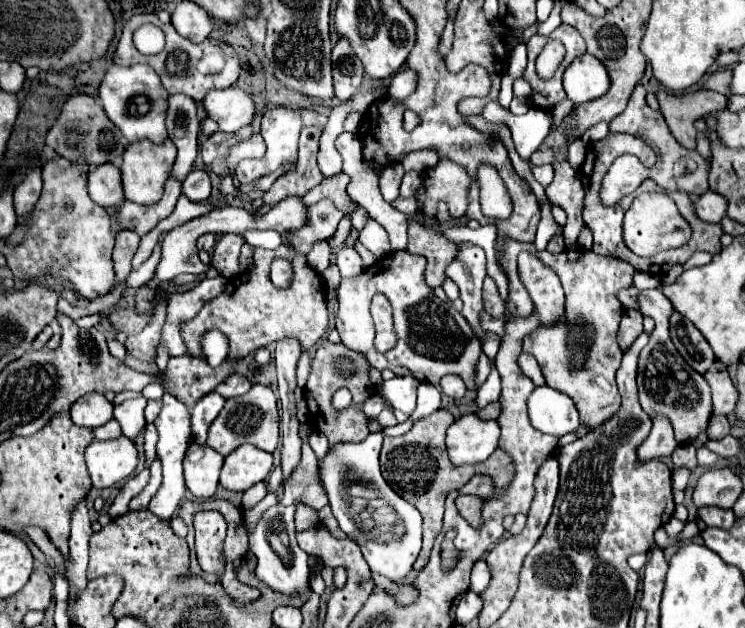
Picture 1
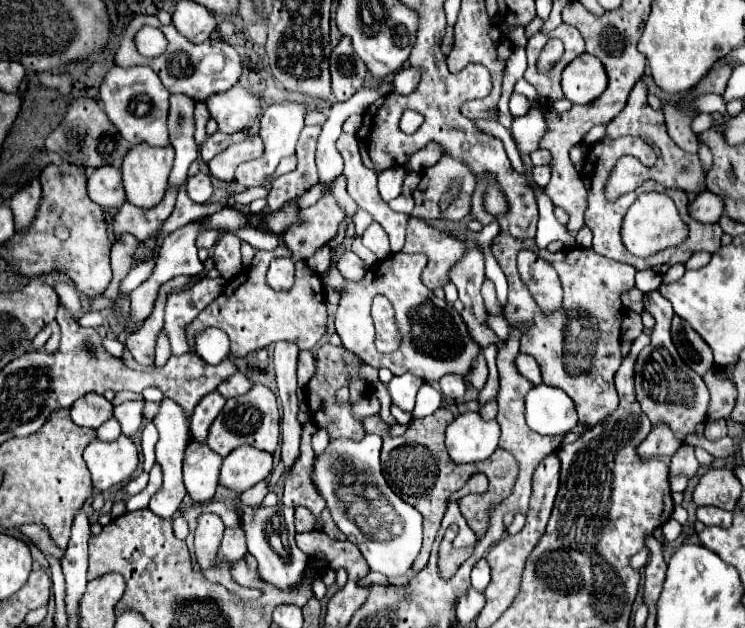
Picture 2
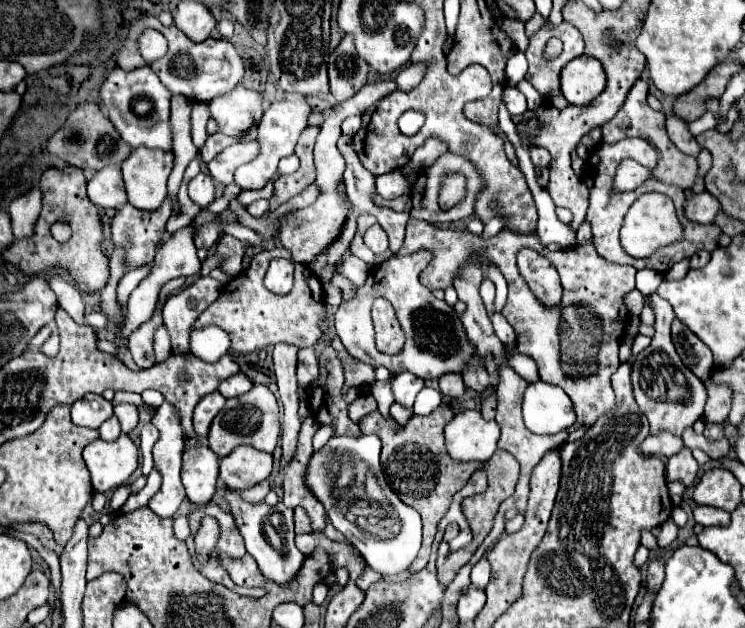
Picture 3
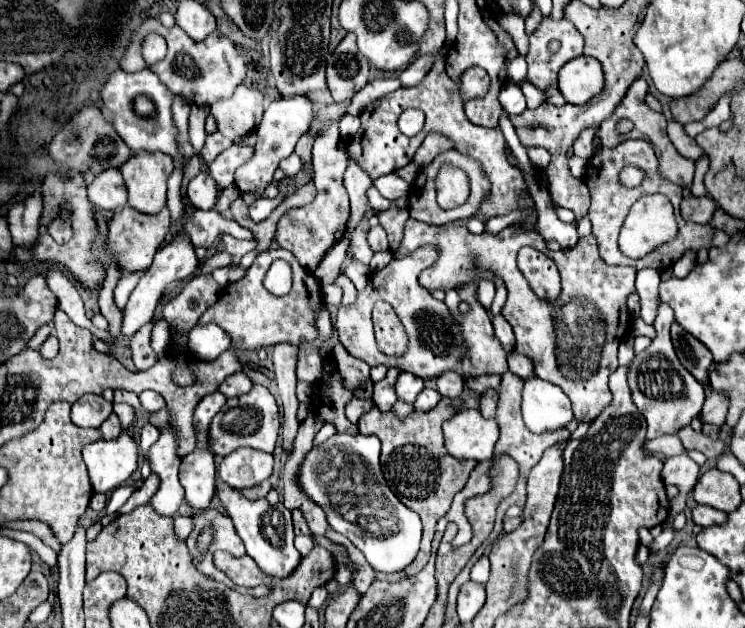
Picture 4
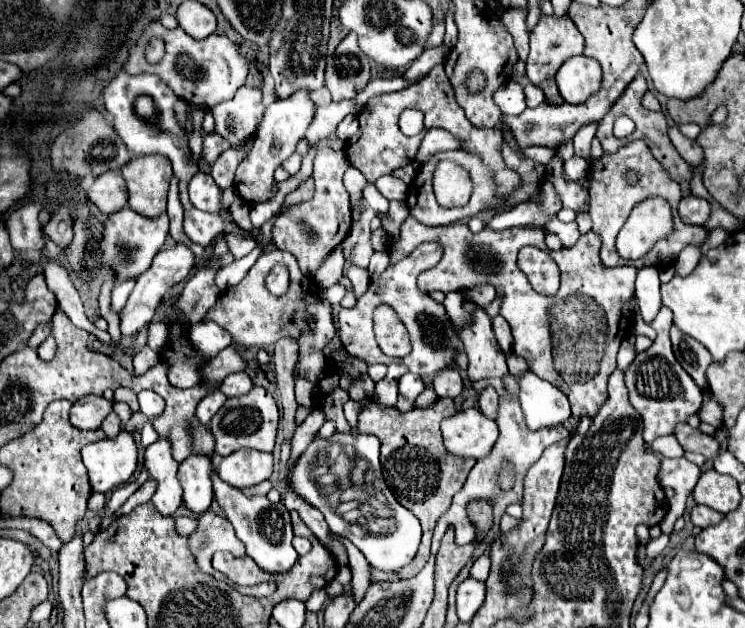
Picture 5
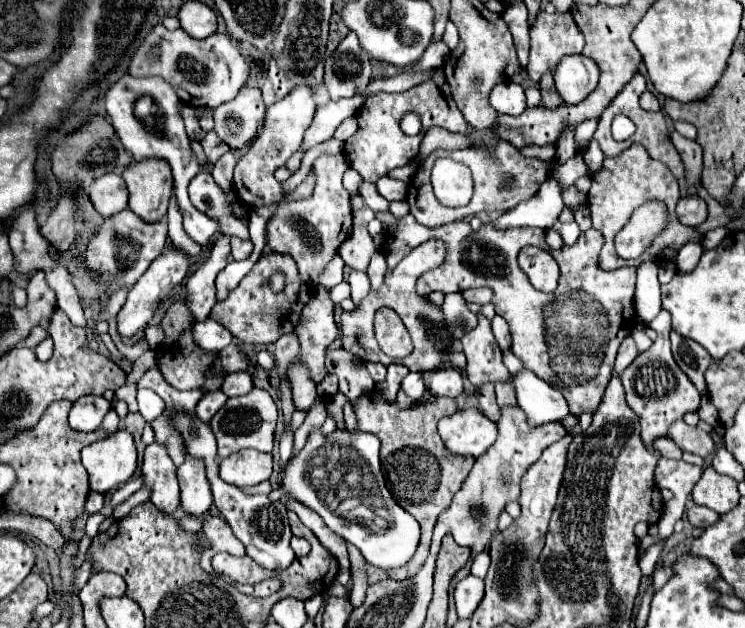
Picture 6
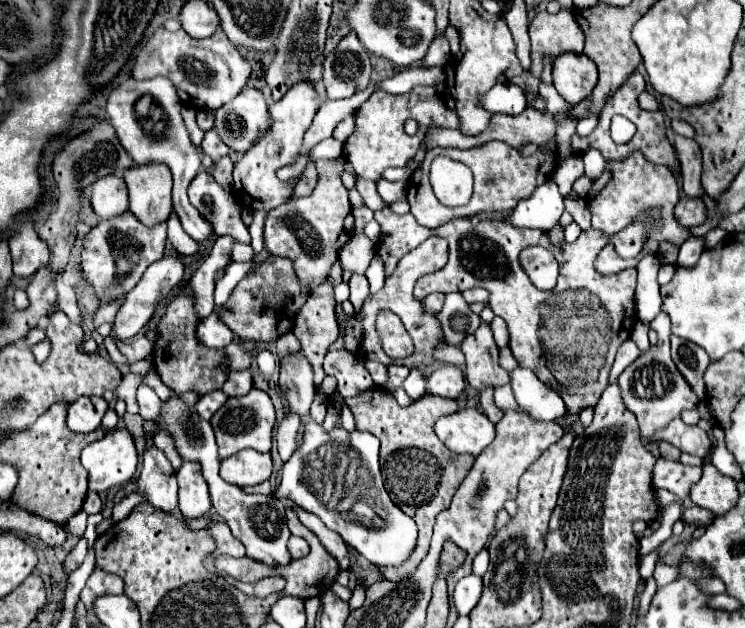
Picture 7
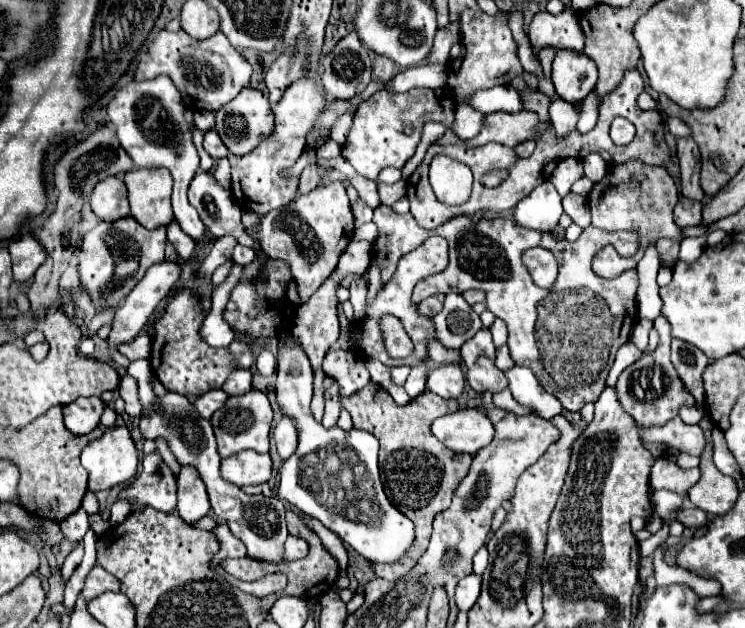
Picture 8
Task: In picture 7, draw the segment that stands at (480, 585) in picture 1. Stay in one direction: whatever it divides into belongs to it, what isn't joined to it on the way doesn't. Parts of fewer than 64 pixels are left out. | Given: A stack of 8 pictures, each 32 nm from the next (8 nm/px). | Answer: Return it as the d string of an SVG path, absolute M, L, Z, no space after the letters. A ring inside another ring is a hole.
M484 548L484 550L480 550L480 552L476 554L476 558L474 558L474 574L482 576L486 570L488 570L488 550Z

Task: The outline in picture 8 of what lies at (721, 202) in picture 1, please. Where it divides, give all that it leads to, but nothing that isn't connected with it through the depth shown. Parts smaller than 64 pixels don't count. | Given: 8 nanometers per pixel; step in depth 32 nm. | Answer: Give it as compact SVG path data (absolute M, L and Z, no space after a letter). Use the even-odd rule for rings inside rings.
M680 198L676 208L674 208L674 222L680 228L698 226L700 224L700 212L702 212L702 204L700 202Z

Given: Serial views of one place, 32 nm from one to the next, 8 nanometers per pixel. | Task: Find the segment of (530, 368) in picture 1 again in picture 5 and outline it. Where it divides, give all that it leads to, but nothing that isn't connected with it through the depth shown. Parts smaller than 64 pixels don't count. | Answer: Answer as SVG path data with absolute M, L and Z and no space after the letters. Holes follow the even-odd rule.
M512 352L506 354L506 364L508 364L510 374L514 374L514 376L520 376L520 372L526 372L528 370L528 366L524 366L524 360L520 356L512 354Z

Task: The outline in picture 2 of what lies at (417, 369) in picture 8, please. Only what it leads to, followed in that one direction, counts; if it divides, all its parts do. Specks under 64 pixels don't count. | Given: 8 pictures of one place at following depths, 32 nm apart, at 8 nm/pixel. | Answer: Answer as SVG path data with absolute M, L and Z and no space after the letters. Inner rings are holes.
M410 372L400 374L400 376L394 376L388 382L388 390L390 390L390 396L392 396L392 404L400 406L406 412L412 412L414 410L416 392L420 390L422 384L424 384L424 380L412 376Z

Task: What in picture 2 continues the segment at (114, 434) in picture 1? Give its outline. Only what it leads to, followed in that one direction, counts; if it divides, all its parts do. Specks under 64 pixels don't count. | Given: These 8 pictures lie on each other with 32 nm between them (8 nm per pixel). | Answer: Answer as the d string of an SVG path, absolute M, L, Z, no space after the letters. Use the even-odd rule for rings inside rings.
M110 418L108 422L104 422L96 432L98 432L98 438L100 438L100 440L106 440L106 442L116 440L116 438L122 434L122 432L120 432L120 424L118 424L116 418Z

